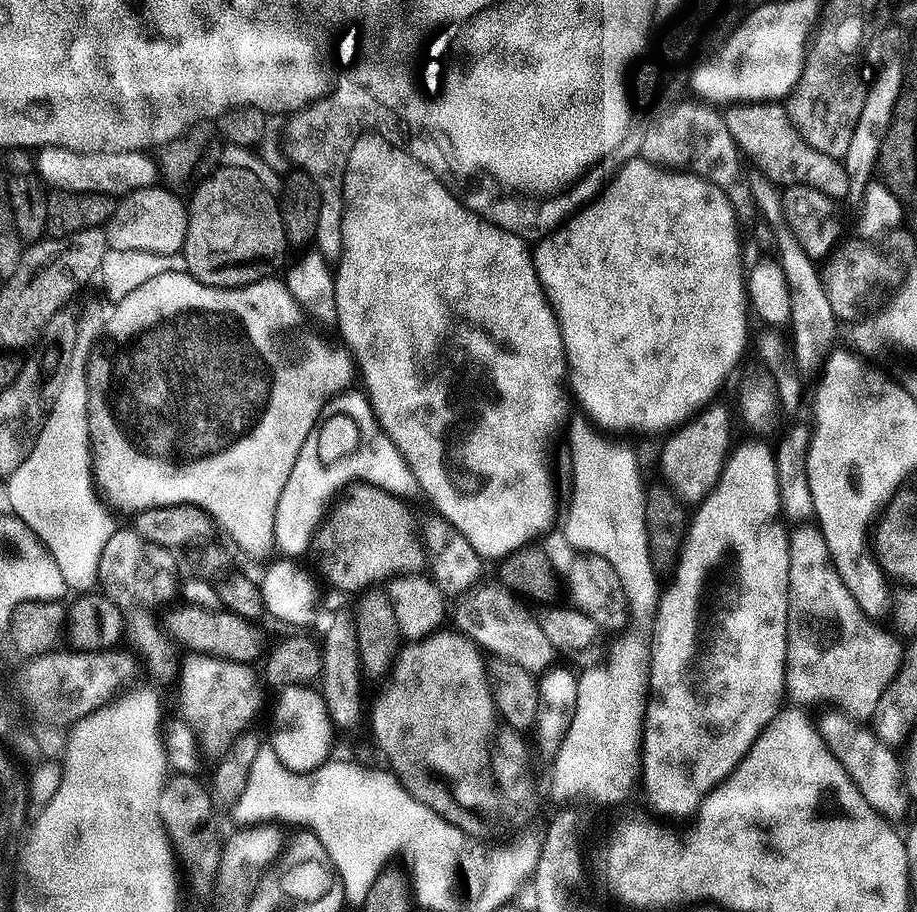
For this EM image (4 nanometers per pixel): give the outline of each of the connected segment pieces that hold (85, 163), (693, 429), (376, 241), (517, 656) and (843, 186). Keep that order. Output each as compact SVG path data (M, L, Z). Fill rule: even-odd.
M48 145L37 151L37 176L47 187L72 192L96 192L120 198L136 189L151 187L158 178L155 159L147 153L138 151L74 151L65 147Z
M716 402L704 411L696 413L665 439L669 439L668 441L663 441L658 457L660 472L664 475L663 483L673 489L685 505L699 505L719 482L720 472L730 451L728 438L732 432L731 426L727 410L720 402Z
M369 130L363 136L359 136L354 142L354 146L350 150L350 158L346 162L346 170L344 171L344 213L342 214L342 250L340 251L339 260L335 261L334 268L338 273L336 276L336 323L335 327L340 328L340 336L343 347L350 353L355 367L358 369L358 376L364 379L362 385L363 391L368 397L368 403L372 405L372 413L376 416L376 420L380 423L380 429L387 434L390 442L394 442L394 446L402 454L402 458L410 466L410 470L416 479L415 487L421 489L428 495L428 500L433 504L435 511L443 516L445 520L449 520L455 528L457 528L466 538L466 542L470 542L470 546L474 546L474 550L481 556L488 556L493 562L499 561L501 558L509 556L514 550L519 548L527 548L536 540L552 523L556 520L556 488L552 485L552 468L548 465L548 451L552 448L552 439L556 435L561 435L562 429L565 427L568 416L568 400L570 404L570 396L566 391L566 373L568 371L568 363L564 358L564 343L562 342L562 334L560 327L556 321L554 310L550 306L550 302L546 298L546 294L542 290L542 286L536 277L534 270L534 262L532 261L532 253L529 245L520 236L515 236L510 230L502 230L498 226L494 226L488 220L484 220L477 212L472 212L467 208L460 199L443 184L433 173L430 172L411 156L407 147L399 148L396 144L388 141L387 135L381 134L376 130Z
M503 586L484 587L477 587L459 601L461 604L456 608L457 625L455 624L455 627L477 648L492 652L490 654L493 657L514 662L522 666L522 670L533 674L547 672L553 667L552 659L557 659L558 653L556 647L550 642L550 638L542 634L539 619L533 613L531 616L515 600L517 597L509 589Z
M744 102L732 106L723 113L726 130L734 138L747 163L756 167L755 171L765 176L777 186L810 186L831 200L837 202L849 199L850 178L846 174L843 163L830 154L822 154L822 150L814 150L798 134L788 116L787 107L780 102Z

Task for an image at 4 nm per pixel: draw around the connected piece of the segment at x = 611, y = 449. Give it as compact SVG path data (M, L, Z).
M573 419L566 428L568 448L572 451L572 497L568 500L564 536L569 546L576 548L572 550L591 550L614 566L624 587L629 613L655 613L662 588L656 585L658 572L648 553L644 521L646 488L640 485L641 469L636 453L631 447L628 449L624 444L614 444L610 441L613 439L605 438L587 419L579 419Z

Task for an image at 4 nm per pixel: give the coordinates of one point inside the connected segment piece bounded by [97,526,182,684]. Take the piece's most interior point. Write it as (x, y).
(137, 575)

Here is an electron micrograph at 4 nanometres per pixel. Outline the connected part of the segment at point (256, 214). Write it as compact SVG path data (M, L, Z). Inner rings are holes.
M223 166L217 169L217 172L209 171L191 189L192 197L187 197L188 221L182 247L184 267L189 276L203 284L215 288L242 288L261 279L265 275L264 267L267 264L283 265L284 255L290 252L290 245L282 226L282 214L277 197L269 193L266 186L250 170Z

